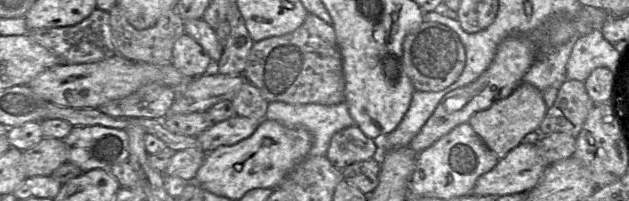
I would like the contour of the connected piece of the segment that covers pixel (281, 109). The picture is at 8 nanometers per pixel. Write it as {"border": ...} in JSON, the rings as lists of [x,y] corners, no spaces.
{"border":[[[273,101],[269,102],[264,119],[307,129],[313,138],[311,156],[325,155],[332,136],[355,124],[344,101],[332,106]]]}

